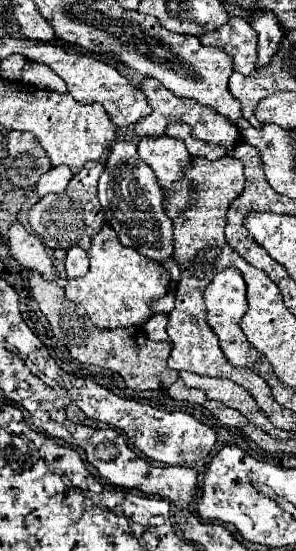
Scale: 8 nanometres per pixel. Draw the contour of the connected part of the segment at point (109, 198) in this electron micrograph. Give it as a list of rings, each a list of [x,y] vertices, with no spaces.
[[[115,141],[109,147],[105,169],[99,179],[99,201],[105,211],[105,221],[115,229],[123,245],[137,249],[153,261],[165,261],[173,255],[173,225],[163,209],[161,187],[157,185],[153,169],[139,159],[133,141]]]

